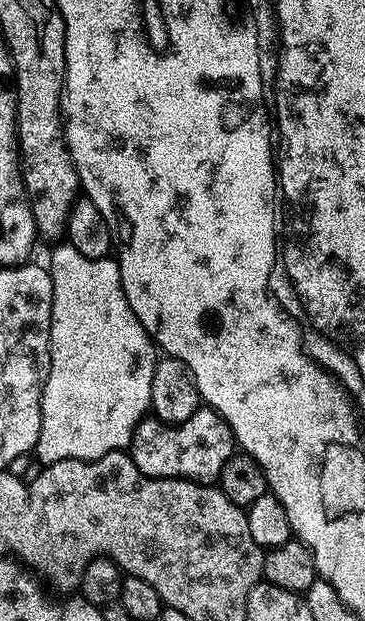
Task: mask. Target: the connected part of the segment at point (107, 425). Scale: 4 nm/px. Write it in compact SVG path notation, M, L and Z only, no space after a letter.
M66 242L54 245L51 252L51 264L49 271L53 282L53 302L51 303L51 343L49 345L49 367L45 372L43 382L43 397L41 398L41 434L37 438L33 449L33 456L40 465L46 466L62 460L96 460L110 452L121 452L130 449L131 435L135 432L135 426L148 415L151 406L151 391L153 390L153 370L157 359L155 341L137 322L137 314L129 306L125 298L125 290L121 286L121 270L118 259L111 256L101 258L85 258L85 254L73 250L73 246Z

